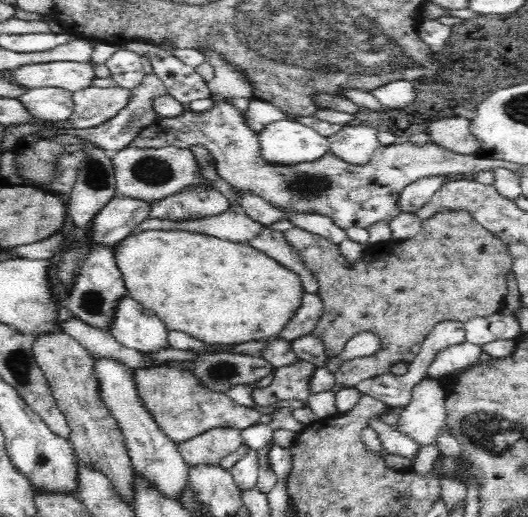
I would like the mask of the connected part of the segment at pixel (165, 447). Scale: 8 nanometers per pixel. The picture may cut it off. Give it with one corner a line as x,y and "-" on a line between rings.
94,359
96,378
100,383
100,396
110,414
116,418
124,434
131,464
148,483
157,487
160,493
172,499
180,499
189,480
189,465
179,452
178,443
164,435
154,418
139,398
134,374
125,365
113,359

